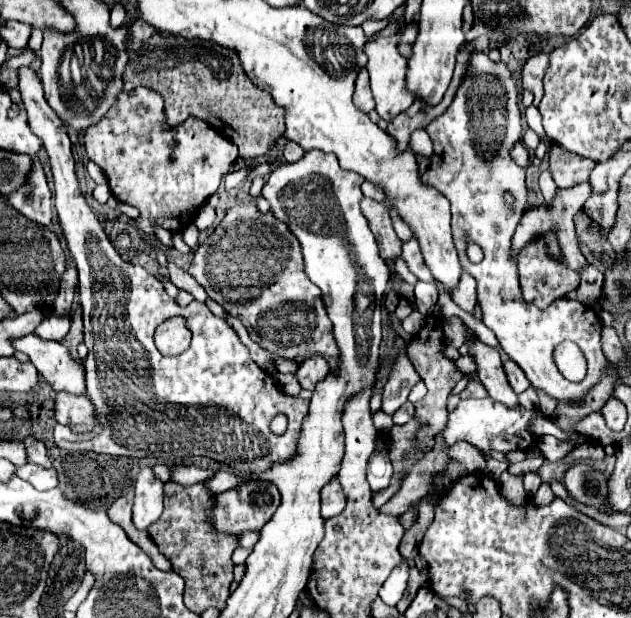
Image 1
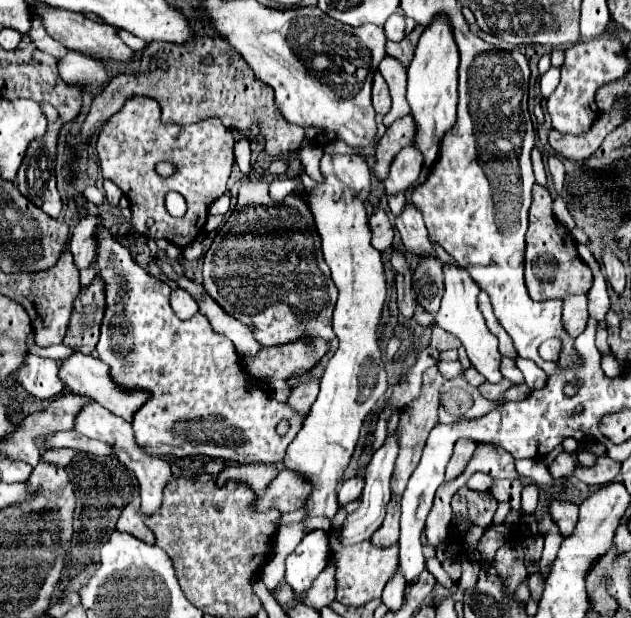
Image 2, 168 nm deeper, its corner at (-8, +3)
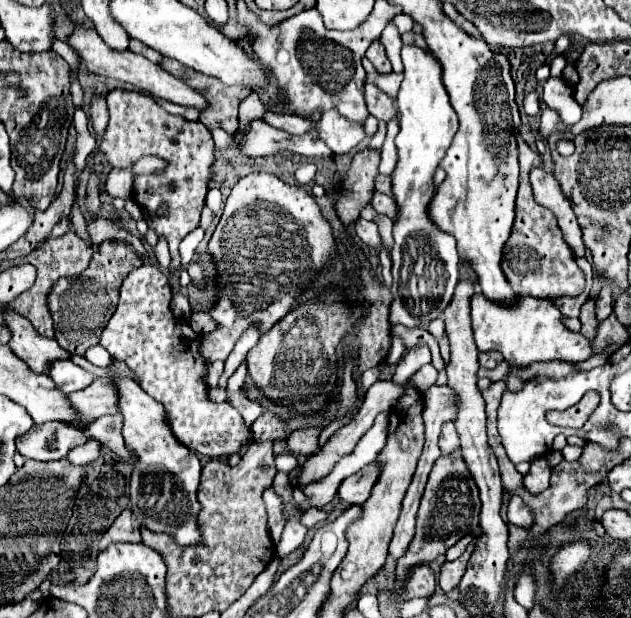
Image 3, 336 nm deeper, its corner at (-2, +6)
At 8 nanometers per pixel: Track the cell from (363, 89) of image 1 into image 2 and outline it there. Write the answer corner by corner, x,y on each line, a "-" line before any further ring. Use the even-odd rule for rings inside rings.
380,73
374,75
374,85
372,85
372,103
374,103
374,109
376,113
380,115
386,115
392,107
392,101
390,101
390,93
388,93
388,85
384,81
384,77

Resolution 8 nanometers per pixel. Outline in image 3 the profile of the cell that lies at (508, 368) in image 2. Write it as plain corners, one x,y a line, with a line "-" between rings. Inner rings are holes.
480,352
480,366
484,368
496,368
504,356
500,352

